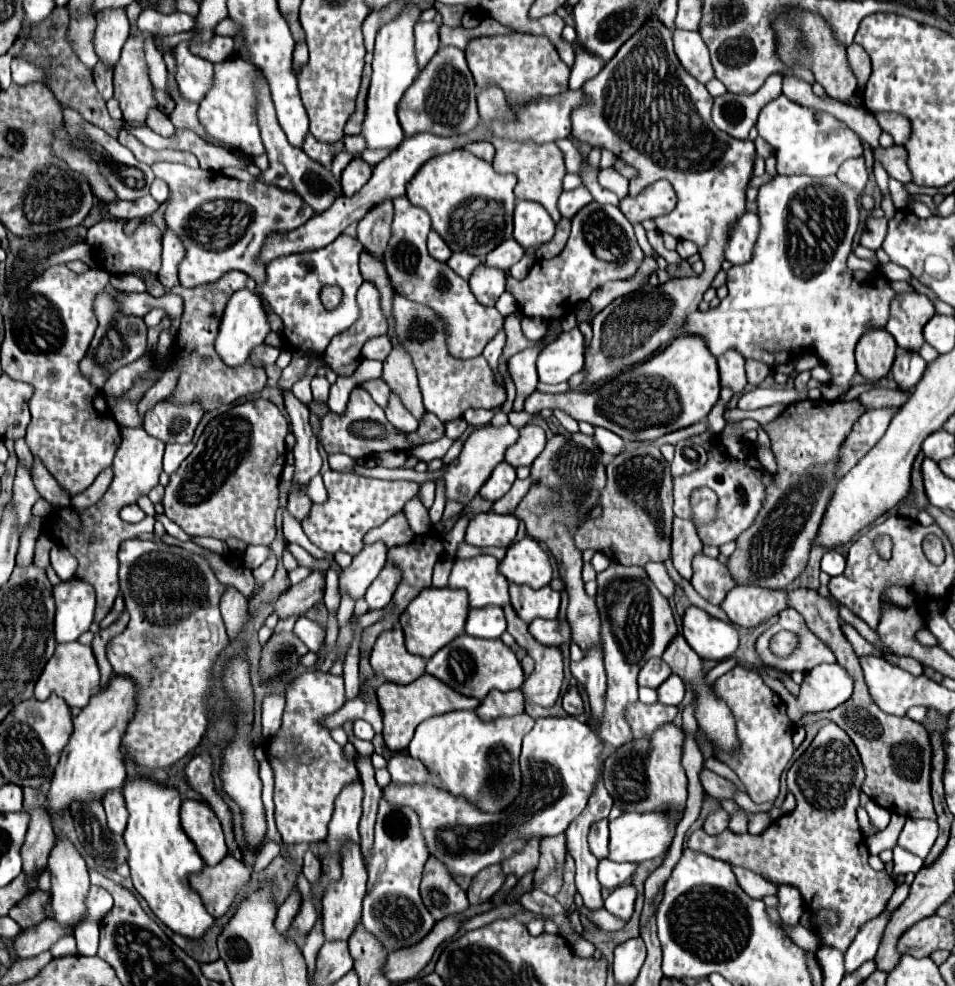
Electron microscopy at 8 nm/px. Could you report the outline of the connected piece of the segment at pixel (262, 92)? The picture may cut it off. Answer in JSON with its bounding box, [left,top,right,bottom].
[221,76,341,212]

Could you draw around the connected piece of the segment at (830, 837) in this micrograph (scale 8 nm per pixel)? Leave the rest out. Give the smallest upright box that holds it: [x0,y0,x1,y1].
[687,722,895,952]

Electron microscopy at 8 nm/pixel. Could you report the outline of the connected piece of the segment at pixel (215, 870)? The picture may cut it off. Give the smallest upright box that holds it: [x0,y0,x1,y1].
[193,854,251,918]

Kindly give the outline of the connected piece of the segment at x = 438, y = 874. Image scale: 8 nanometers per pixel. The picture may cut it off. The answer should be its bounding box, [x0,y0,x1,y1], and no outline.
[421,858,469,920]

